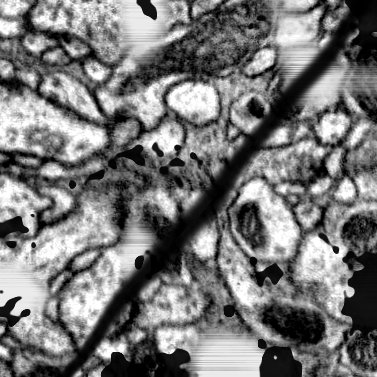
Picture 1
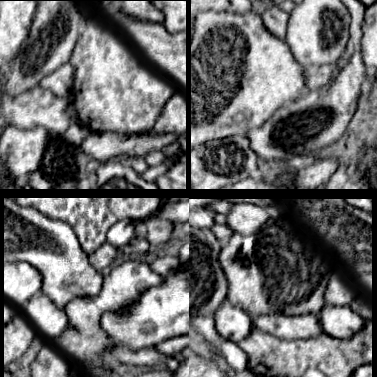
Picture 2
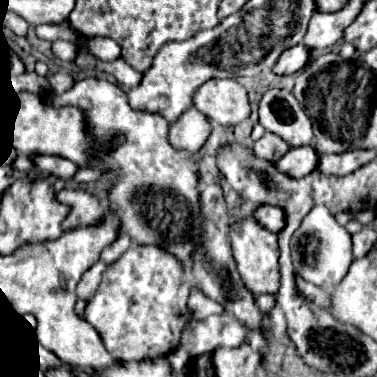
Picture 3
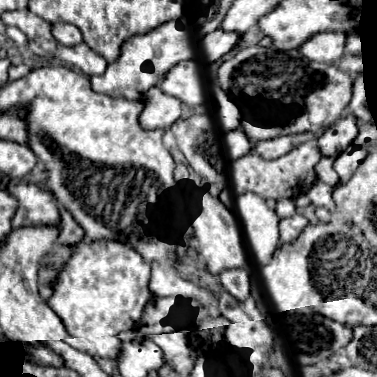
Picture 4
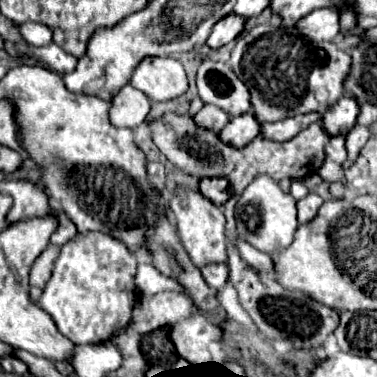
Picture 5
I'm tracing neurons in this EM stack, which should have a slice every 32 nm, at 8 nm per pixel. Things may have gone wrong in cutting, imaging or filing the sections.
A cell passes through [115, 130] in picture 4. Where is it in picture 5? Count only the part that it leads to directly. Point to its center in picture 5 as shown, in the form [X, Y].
[97, 173]

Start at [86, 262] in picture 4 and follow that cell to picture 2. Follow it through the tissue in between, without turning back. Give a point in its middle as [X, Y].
[123, 78]

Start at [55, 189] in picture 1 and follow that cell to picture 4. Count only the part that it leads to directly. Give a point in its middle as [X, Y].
[36, 208]

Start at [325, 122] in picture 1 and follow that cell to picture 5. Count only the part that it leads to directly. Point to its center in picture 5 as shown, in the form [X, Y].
[341, 119]

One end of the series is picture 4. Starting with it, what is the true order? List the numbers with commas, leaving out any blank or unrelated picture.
4, 5, 3, 2, 1

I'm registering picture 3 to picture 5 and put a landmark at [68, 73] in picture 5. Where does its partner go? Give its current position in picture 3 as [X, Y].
[135, 88]

